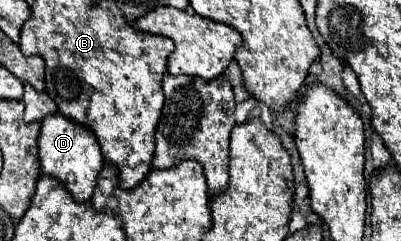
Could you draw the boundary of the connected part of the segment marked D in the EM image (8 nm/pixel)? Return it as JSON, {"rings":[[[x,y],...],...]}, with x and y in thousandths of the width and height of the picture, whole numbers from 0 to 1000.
{"rings":[[[132,473],[102,506],[102,556],[92,598],[97,598],[102,722],[132,730],[137,747],[157,755],[157,772],[167,772],[192,846],[217,838],[242,763],[242,730],[257,697],[257,647],[237,581],[237,556],[207,523],[192,523],[187,506],[167,498],[152,473]]]}

